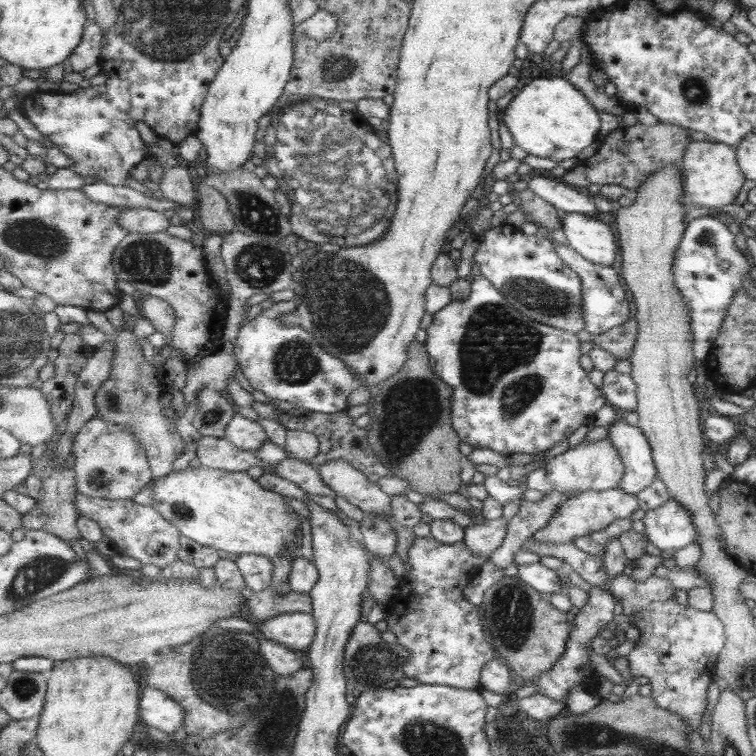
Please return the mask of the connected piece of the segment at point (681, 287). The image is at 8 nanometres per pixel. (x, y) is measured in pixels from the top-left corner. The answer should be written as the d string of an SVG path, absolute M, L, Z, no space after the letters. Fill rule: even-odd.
M701 216L686 223L681 240L677 245L675 259L672 260L672 277L678 294L682 296L684 306L688 308L690 334L692 334L692 354L696 362L703 362L717 336L721 321L726 315L726 308L733 295L742 284L749 280L749 268L752 265L748 255L738 251L733 243L734 235L727 229L727 224L714 217Z

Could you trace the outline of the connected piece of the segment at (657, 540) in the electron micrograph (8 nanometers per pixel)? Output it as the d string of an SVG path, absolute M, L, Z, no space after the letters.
M668 498L658 508L645 511L641 522L646 539L659 551L676 551L698 541L688 510L673 499Z

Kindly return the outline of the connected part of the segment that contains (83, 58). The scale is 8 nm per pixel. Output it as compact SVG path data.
M89 20L83 38L70 58L70 65L79 73L93 64L100 64L103 57L105 34L99 24Z

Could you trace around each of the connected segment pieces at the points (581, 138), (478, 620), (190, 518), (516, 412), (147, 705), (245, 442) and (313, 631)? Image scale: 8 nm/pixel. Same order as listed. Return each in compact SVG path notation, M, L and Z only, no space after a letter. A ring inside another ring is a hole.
M564 76L539 77L522 88L503 110L501 117L513 133L516 145L524 149L528 155L562 161L576 158L579 152L589 148L593 142L599 141L597 135L601 130L601 118L599 118L597 111L592 101L585 96L585 93L581 92L581 89L577 88L572 81L568 81Z
M432 534L425 538L415 536L406 555L409 571L399 580L398 595L387 604L387 616L384 618L388 623L387 629L397 637L397 647L402 646L407 651L403 667L405 676L414 678L421 684L480 690L482 671L485 664L495 660L495 650L485 638L483 616L479 607L464 595L464 588L479 574L481 565L490 556L473 552L464 542L445 544Z
M201 464L151 482L151 506L167 517L181 534L204 544L241 554L258 554L276 562L292 544L301 548L303 534L297 512L278 493L261 487L245 472L209 468Z
M483 275L472 277L472 293L467 300L457 300L449 303L443 310L433 315L433 322L425 329L427 338L425 343L431 357L431 369L439 375L445 384L453 388L453 429L457 430L457 435L475 449L491 449L501 454L535 454L535 458L542 458L550 455L552 452L563 447L566 439L579 430L581 426L591 426L593 418L603 406L607 405L604 393L599 389L590 377L587 370L579 364L581 360L581 342L575 333L555 328L553 325L537 322L519 310L515 310L505 297L501 294L500 289L496 287L488 278Z
M147 684L140 696L142 725L162 730L163 734L173 734L184 728L184 708L168 693Z
M238 413L229 423L225 438L246 451L258 450L268 442L267 433L261 424Z
M281 613L263 621L257 634L291 649L307 648L317 636L316 620L309 613Z

